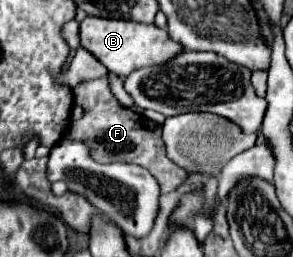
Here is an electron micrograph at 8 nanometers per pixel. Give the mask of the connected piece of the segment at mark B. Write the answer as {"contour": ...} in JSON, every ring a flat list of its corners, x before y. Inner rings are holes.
{"contour":[[86,16,80,24,80,40,86,50,98,56,104,62,108,72,116,76,128,76,134,70,146,66,160,66,168,60,176,58,184,52,184,46,174,42,166,30,150,24,138,24,132,20,110,20,110,18,96,18]]}

